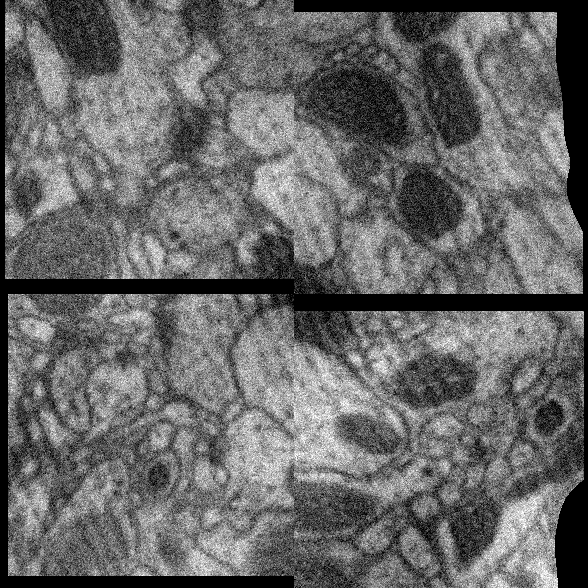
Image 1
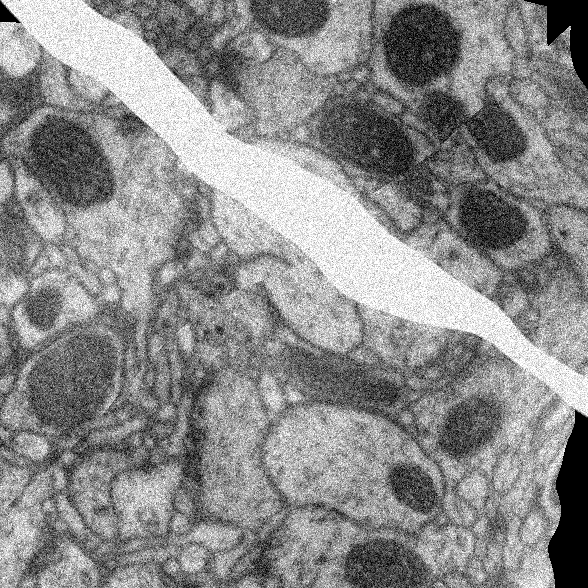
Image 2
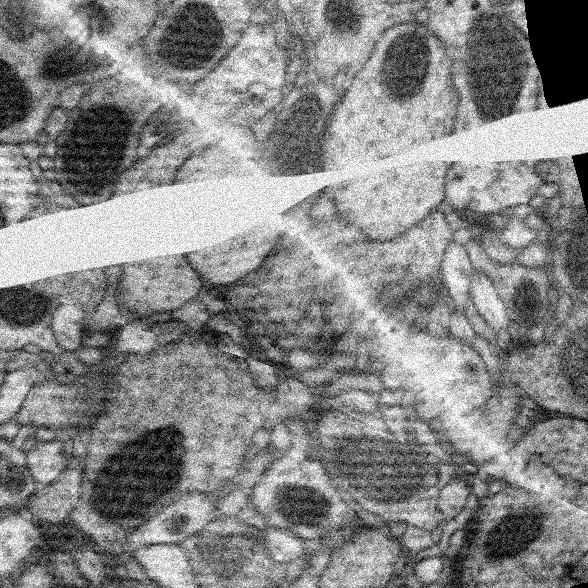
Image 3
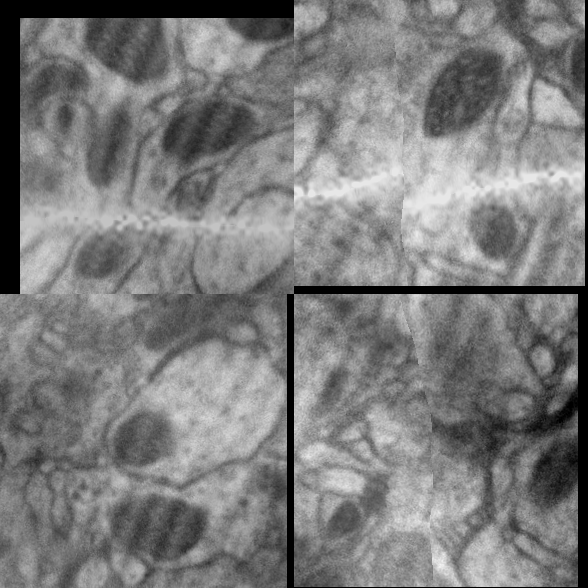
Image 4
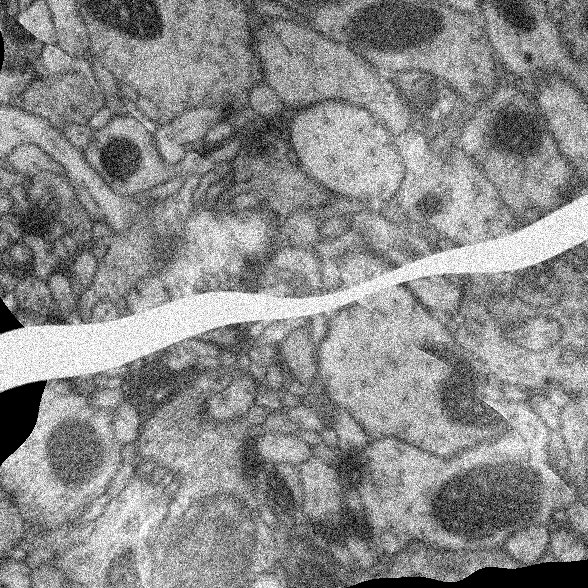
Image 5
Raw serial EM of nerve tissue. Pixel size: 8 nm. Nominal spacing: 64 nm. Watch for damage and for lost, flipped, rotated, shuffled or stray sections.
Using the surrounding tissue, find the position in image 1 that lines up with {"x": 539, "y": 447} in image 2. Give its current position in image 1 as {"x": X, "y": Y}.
{"x": 516, "y": 401}

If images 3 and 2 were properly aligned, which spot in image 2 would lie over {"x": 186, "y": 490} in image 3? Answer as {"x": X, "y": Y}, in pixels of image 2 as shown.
{"x": 64, "y": 210}

